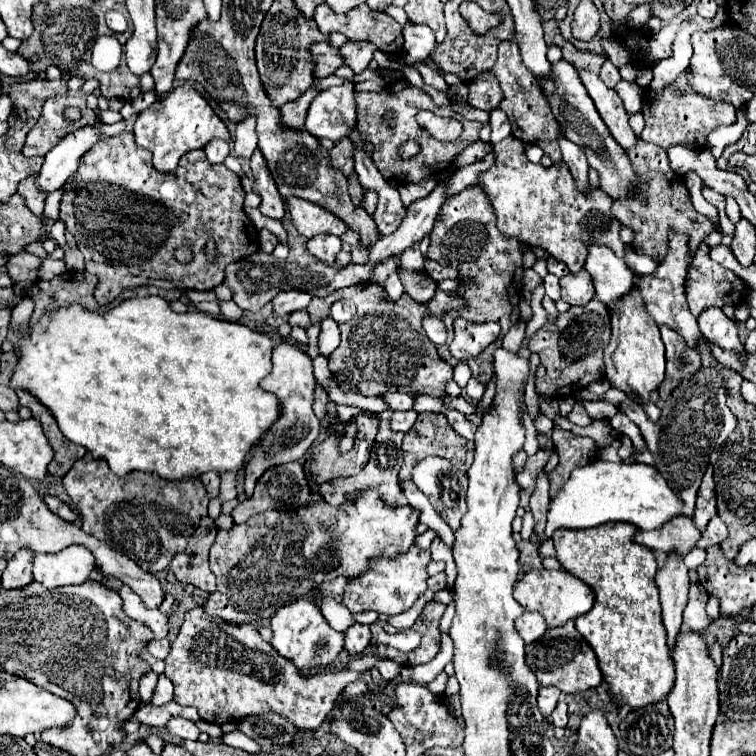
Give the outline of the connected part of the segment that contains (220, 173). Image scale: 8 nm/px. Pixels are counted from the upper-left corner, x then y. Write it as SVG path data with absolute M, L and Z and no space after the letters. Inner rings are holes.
M122 131L116 137L100 139L84 155L78 171L64 185L60 219L66 223L66 229L74 235L78 243L78 249L82 251L86 261L86 271L98 277L98 285L94 289L94 299L98 305L112 303L128 287L154 285L162 289L210 291L224 283L224 267L228 263L242 261L244 257L260 249L258 233L248 215L244 213L244 191L240 187L238 175L234 175L224 165L208 163L206 153L202 149L184 155L174 173L158 173L152 167L152 155L148 155L148 151L144 151L142 147L136 147L134 135L130 131ZM166 181L176 183L178 187L172 195L160 193L160 185ZM208 239L216 241L220 253L220 257L214 263L210 263L202 253L204 243ZM178 247L190 247L194 255L192 261L180 263L174 257L174 251Z

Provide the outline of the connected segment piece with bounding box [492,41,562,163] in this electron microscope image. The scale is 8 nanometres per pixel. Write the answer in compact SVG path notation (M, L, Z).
M502 41L498 45L498 61L492 67L492 73L498 79L500 89L504 93L500 109L508 115L510 123L514 127L518 127L518 129L512 129L512 135L516 139L520 139L520 141L526 141L526 143L542 147L544 153L550 155L552 163L560 163L562 155L560 155L560 147L556 143L556 131L560 127L558 127L552 111L550 111L548 101L544 99L544 95L540 91L540 85L536 83L536 77L524 67L524 63L520 59L520 49L518 49L516 41Z

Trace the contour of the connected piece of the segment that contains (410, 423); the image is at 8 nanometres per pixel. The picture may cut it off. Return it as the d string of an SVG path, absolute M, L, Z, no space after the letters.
M410 409L410 411L396 411L392 421L390 421L390 427L396 429L396 431L406 433L406 431L410 431L414 427L416 419L418 419L418 413L414 409Z

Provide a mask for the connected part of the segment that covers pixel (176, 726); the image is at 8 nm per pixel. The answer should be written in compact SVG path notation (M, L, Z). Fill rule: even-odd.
M174 717L174 719L170 719L170 721L168 721L168 731L170 731L172 735L180 737L180 739L192 739L192 741L196 741L198 735L200 735L200 731L196 729L196 725L194 725L192 721L184 719L184 717Z

